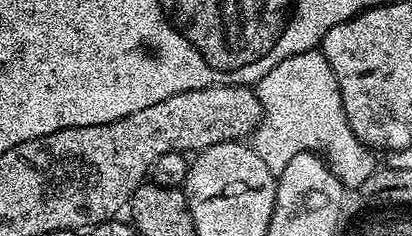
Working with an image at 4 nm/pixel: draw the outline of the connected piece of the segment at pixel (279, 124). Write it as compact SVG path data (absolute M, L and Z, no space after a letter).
M323 49L298 52L298 56L290 56L282 60L282 64L274 64L266 76L254 83L254 89L264 115L258 128L250 135L250 145L255 154L262 156L262 164L266 164L272 174L279 176L282 168L302 152L323 155L346 188L366 184L378 169L377 155L360 143L346 120L342 92Z

